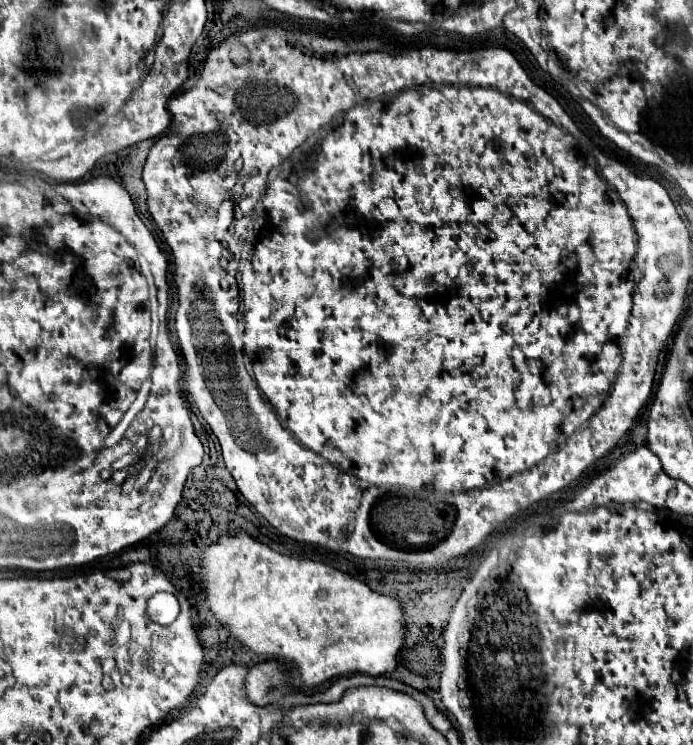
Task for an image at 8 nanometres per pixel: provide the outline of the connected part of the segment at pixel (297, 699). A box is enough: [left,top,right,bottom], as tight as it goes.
[246,661,450,727]

